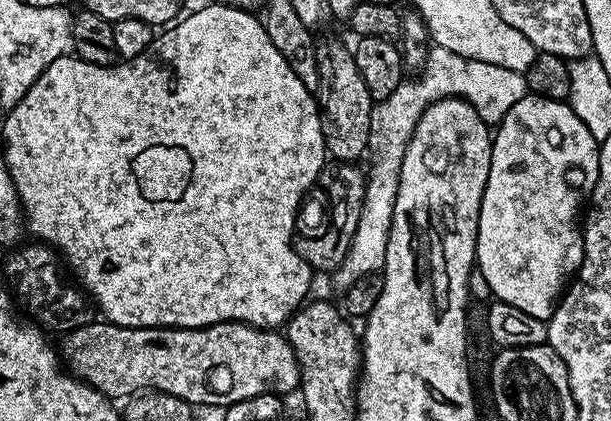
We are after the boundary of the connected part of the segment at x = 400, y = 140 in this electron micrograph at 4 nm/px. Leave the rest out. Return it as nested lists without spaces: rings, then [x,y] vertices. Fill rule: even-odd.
[[[437,45],[428,49],[427,62],[415,77],[419,76],[412,82],[411,79],[404,80],[384,102],[375,102],[371,107],[371,174],[369,170],[366,175],[365,200],[361,208],[361,220],[357,220],[357,232],[353,232],[353,244],[349,244],[345,260],[341,260],[333,275],[333,281],[339,285],[340,291],[357,284],[361,276],[380,273],[383,249],[389,244],[391,209],[397,200],[397,184],[401,180],[401,160],[426,110],[442,98],[463,98],[479,113],[483,122],[498,124],[505,112],[509,112],[509,108],[513,108],[513,104],[517,104],[517,100],[528,93],[527,79],[522,73],[481,60],[465,59]]]

